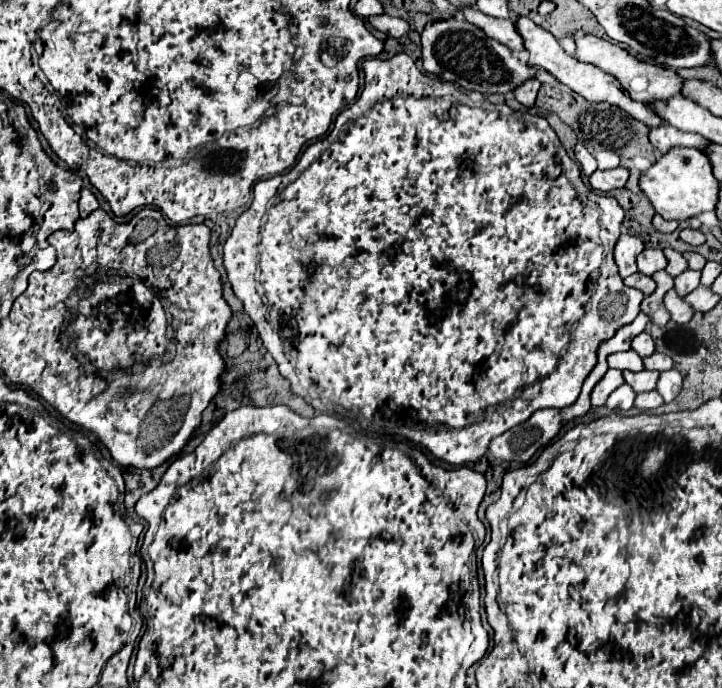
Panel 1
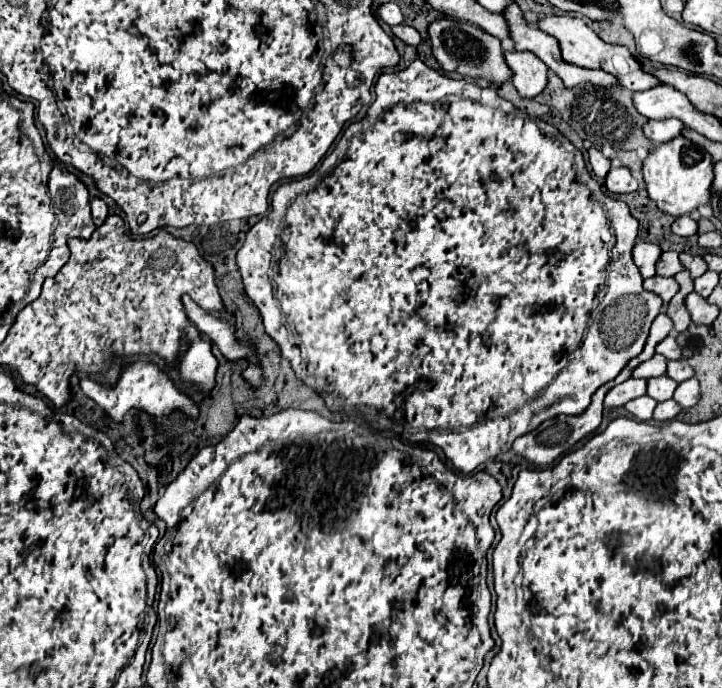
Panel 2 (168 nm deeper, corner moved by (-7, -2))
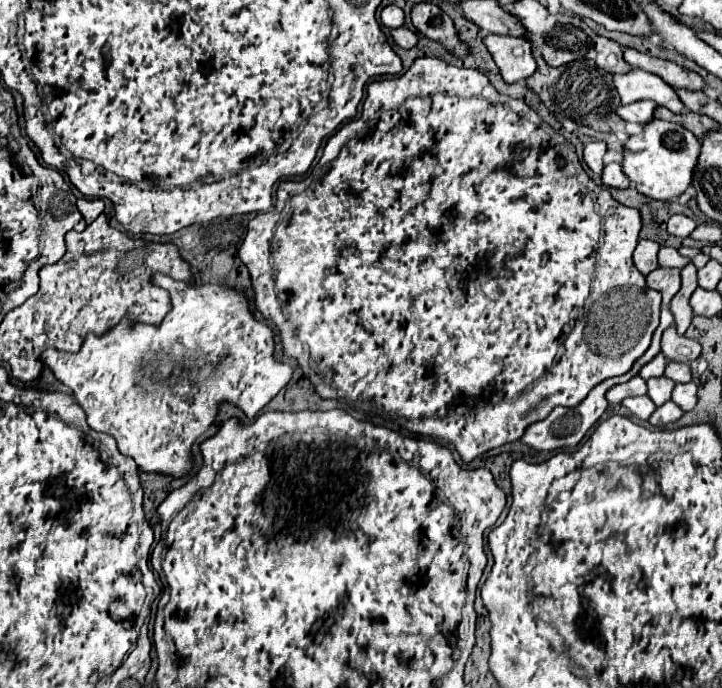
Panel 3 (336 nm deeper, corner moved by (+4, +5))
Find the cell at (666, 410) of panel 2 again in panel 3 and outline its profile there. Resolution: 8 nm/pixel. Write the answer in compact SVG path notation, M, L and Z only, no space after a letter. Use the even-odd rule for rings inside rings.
M668 401L666 405L662 405L662 407L658 407L654 411L654 415L650 417L650 425L654 425L654 427L670 425L670 423L678 421L682 415L684 415L684 411L674 401Z

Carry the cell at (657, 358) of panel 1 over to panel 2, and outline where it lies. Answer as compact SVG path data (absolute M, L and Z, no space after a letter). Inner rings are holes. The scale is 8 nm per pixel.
M671 360L667 366L667 376L673 378L675 382L683 382L693 376L693 370L685 360Z

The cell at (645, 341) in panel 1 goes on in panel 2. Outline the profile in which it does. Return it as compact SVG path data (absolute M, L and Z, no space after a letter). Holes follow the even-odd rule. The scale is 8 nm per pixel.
M671 332L665 340L661 340L661 342L655 346L655 352L657 352L657 354L663 354L667 360L679 360L679 358L681 358L681 348L677 346L675 336L677 336L677 332Z

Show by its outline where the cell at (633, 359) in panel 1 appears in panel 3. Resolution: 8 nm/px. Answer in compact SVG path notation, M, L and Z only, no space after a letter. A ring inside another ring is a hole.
M658 353L648 365L644 365L642 367L642 371L640 371L640 377L644 377L644 379L652 379L652 377L662 377L664 375L664 369L666 369L666 365L668 365L668 361L666 361L666 357L662 355L662 353Z

